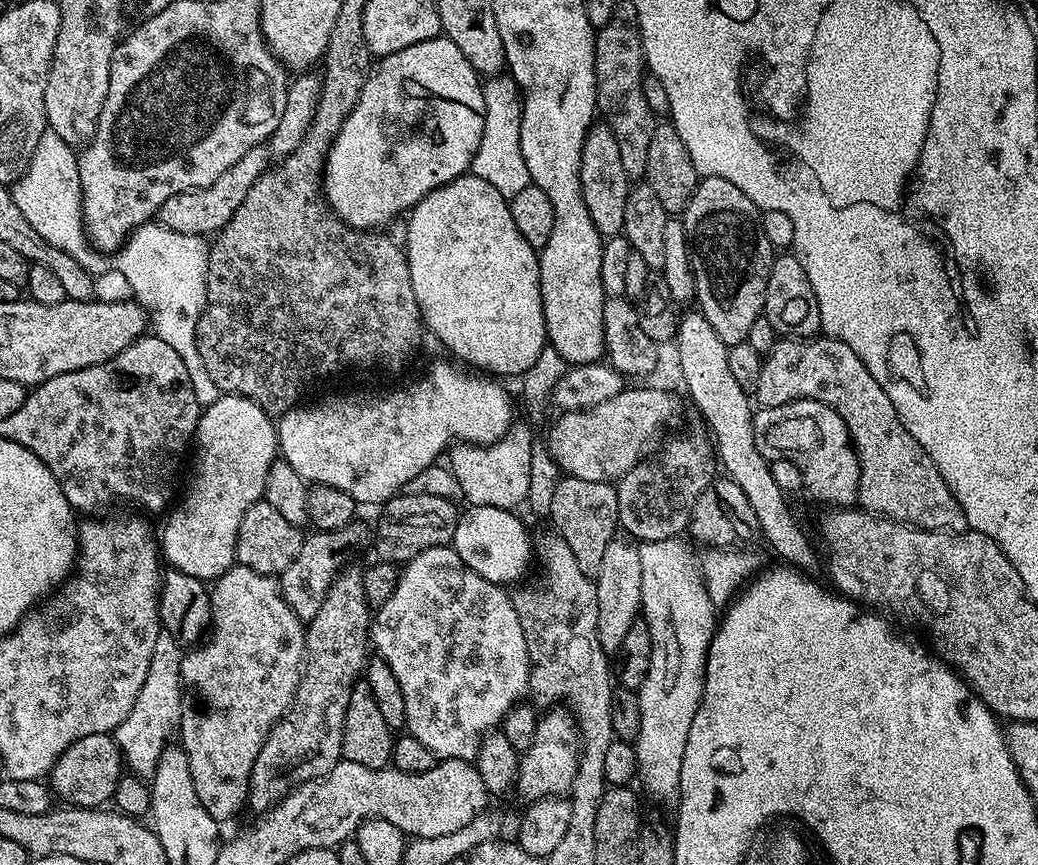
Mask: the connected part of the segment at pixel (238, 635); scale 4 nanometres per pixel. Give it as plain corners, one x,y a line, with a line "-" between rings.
236,564
225,570
211,585
210,595
212,598
212,622
210,631
206,636
206,642
189,647
182,658
182,674
180,675
182,699
180,701
178,740
185,754
190,758
190,774
194,777
194,791
198,794
199,800
202,801
202,806
206,806
206,810
215,820
227,822
231,816
239,814
240,807
242,809
245,807
250,774
254,770
254,758
258,758
258,750
262,750
262,742
266,742
272,727
283,718
285,712
292,706
292,699
296,693
296,687
300,684
300,673
304,666
306,628
294,614
294,610
290,610
290,606
284,601
277,577
258,574
258,570
250,570
241,564

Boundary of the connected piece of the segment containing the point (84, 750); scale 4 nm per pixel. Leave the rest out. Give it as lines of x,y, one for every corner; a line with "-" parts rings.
86,734
86,738
75,740
54,762
50,773
50,787
65,805
74,808
98,808
112,800
120,777
125,775
126,765
115,735

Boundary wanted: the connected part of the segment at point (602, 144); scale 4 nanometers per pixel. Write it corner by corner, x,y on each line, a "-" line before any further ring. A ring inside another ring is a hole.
596,124
588,129
583,142
582,162
580,163
580,185
582,186
583,201
594,224
604,237
619,235
625,224
625,204
630,187
630,178
619,157
618,144
613,132
605,124

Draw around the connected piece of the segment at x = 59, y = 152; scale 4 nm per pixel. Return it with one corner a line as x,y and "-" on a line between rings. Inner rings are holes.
45,130
38,146
34,148
32,161
10,191
18,206
20,216
34,226
39,236
52,247
65,251
76,259
88,273
104,272
110,267
105,253
97,252
88,242
84,230
82,197
80,197
80,162
73,145
62,142
58,134

